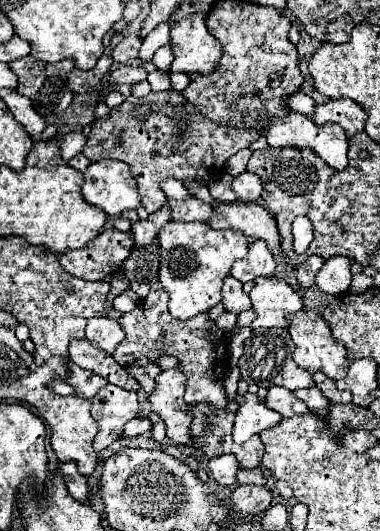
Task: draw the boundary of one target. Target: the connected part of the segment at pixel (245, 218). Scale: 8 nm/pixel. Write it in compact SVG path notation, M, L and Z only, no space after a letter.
M233 201L233 203L213 203L213 215L207 221L213 229L237 229L243 231L243 235L251 239L265 239L267 247L275 255L283 255L281 243L279 243L279 231L275 225L275 219L271 213L257 205L257 203L243 203L243 201Z

